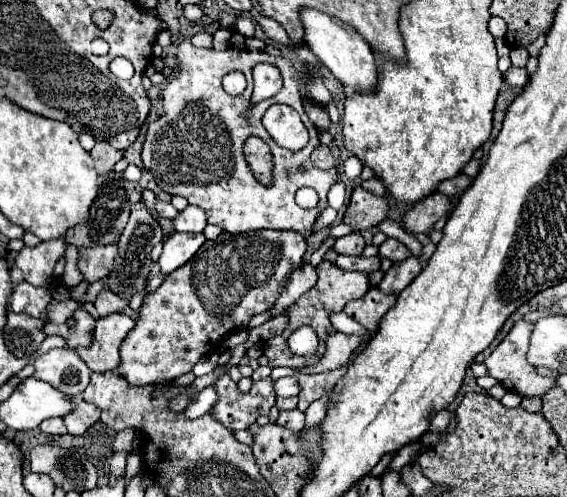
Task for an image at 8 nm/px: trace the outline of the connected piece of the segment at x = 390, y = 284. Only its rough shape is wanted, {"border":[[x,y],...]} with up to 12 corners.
{"border":[[416,256],[394,262],[378,288],[400,294],[420,274]]}

